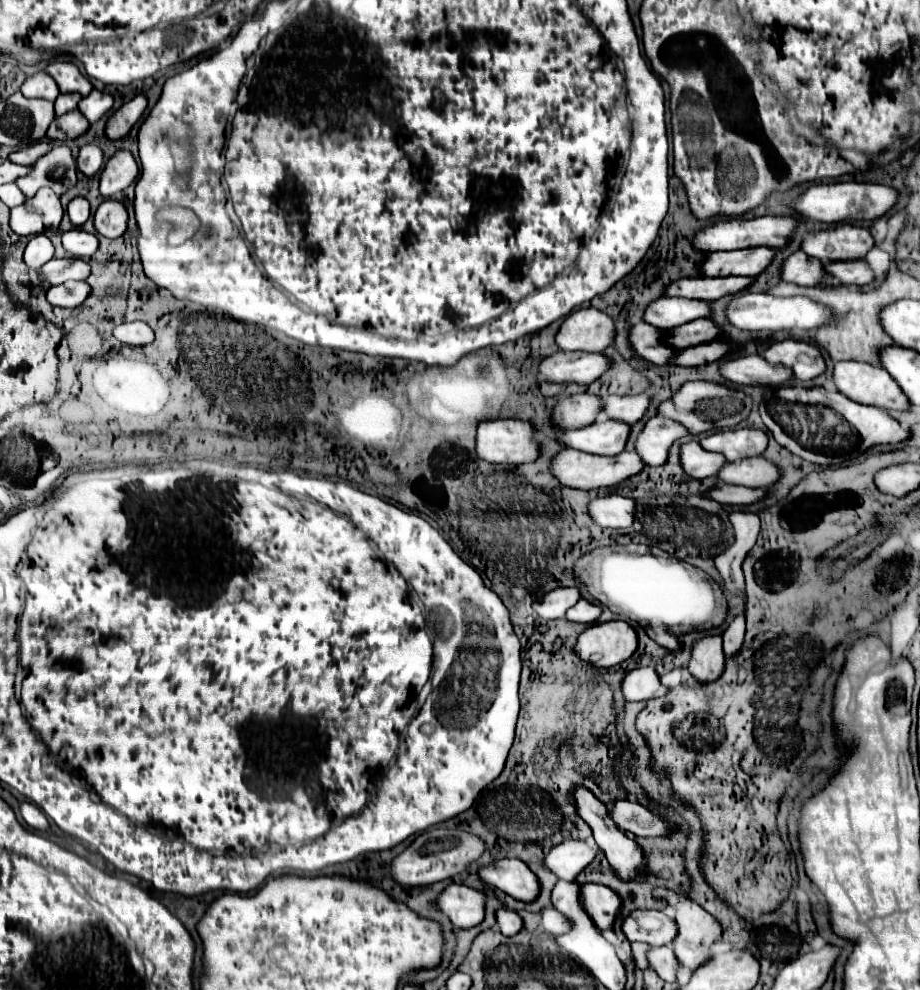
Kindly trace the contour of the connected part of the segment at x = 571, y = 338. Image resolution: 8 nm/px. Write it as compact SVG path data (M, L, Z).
M579 309L571 313L555 333L555 345L561 351L603 351L613 337L613 321L599 309Z

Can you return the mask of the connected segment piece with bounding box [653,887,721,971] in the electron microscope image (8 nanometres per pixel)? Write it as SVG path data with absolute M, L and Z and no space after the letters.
M655 887L653 889L653 897L667 903L667 907L663 909L663 913L667 913L675 921L675 925L677 925L677 935L675 935L675 941L673 941L673 953L675 953L675 957L679 959L681 965L691 967L695 971L705 961L703 959L703 951L709 949L721 937L721 925L701 905L693 903L687 897L679 897L677 893L671 893L671 889L667 889L667 887Z

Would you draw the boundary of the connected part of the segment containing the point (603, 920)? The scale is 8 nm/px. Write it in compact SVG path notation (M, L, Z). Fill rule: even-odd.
M593 883L583 885L579 889L579 895L583 895L581 907L585 913L589 913L591 921L599 929L611 929L613 919L621 907L619 895L605 885L593 885Z

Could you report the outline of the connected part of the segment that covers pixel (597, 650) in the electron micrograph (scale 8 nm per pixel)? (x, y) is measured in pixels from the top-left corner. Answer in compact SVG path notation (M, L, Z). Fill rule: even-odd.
M627 621L593 623L575 641L575 655L595 667L613 667L637 649L637 633Z

